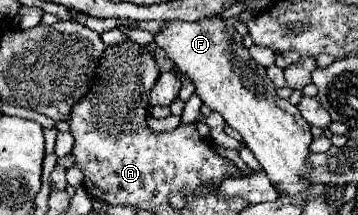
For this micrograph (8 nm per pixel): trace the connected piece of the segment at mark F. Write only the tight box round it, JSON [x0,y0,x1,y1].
[153,16,313,196]

